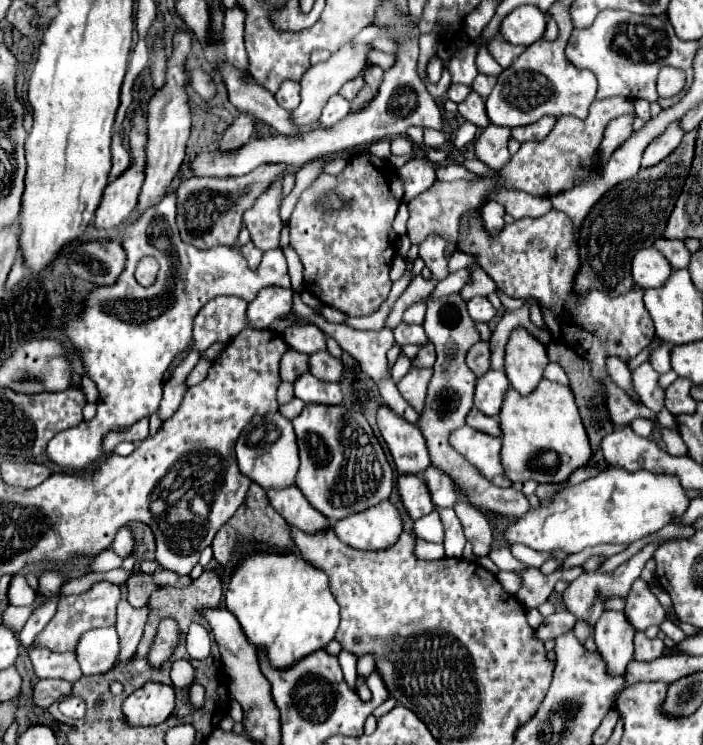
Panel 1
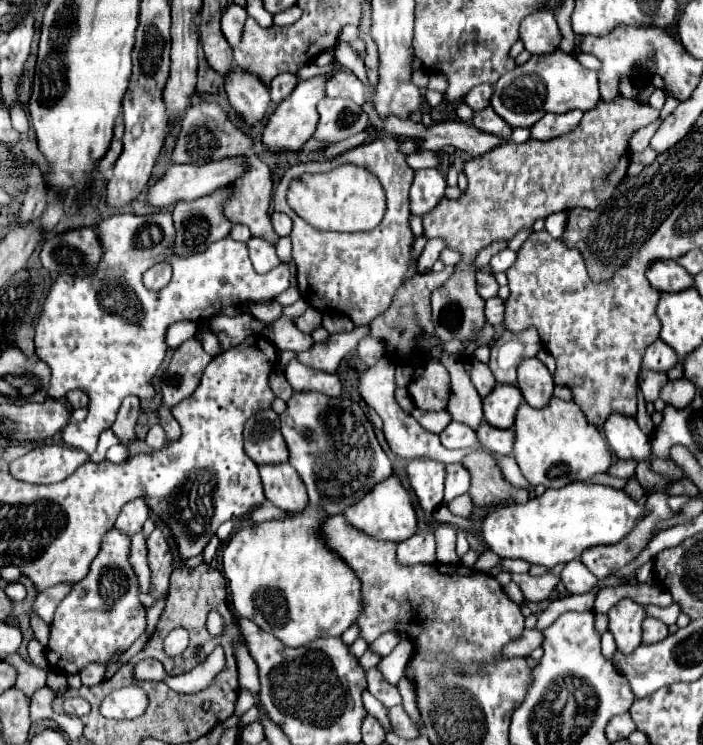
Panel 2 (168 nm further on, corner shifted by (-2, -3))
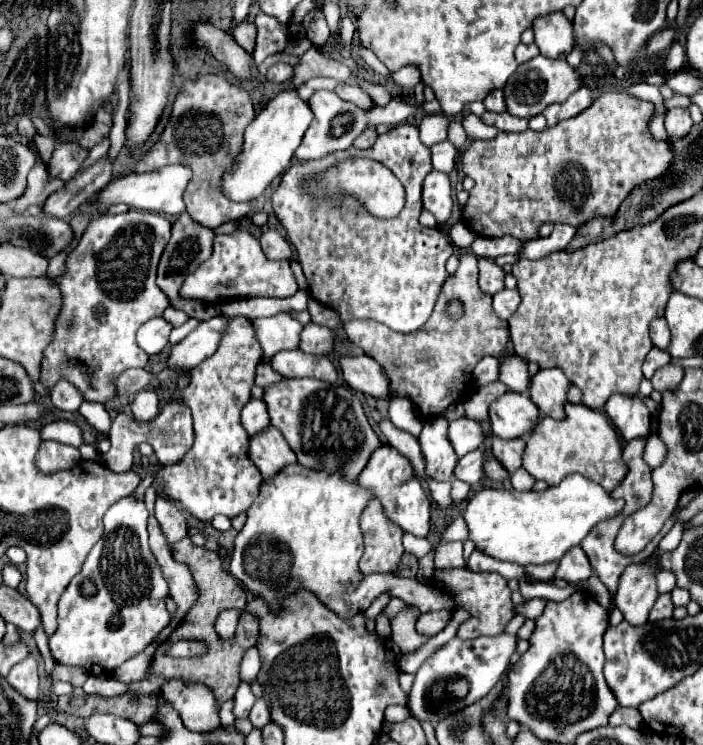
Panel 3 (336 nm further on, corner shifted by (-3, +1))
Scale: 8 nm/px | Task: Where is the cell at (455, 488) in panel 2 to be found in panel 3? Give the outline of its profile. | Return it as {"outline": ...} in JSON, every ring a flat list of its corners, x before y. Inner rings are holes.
{"outline":[[476,449,464,455,456,467,456,477,468,485,476,485,484,475,484,457,486,457,484,449]]}

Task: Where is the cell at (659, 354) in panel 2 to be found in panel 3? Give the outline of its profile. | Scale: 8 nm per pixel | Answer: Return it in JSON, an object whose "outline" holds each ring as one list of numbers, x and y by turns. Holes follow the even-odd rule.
{"outline":[[656,317,656,319,650,323,650,339,652,339,652,343,654,343,656,347,668,349,668,343,670,343,670,329,668,329,664,317]]}

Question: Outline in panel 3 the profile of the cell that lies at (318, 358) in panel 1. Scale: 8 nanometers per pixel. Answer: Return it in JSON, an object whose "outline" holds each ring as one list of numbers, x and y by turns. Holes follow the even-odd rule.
{"outline":[[314,321,302,327,300,349,310,355,330,355,334,349,334,333,328,327,322,327]]}

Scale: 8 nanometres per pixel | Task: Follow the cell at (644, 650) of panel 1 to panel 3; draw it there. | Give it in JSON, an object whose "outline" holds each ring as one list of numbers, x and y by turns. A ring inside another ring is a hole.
{"outline":[[662,593,652,611,650,611,650,621,658,621,658,619,668,619,672,617,672,611,674,611,674,605,672,605,672,599,670,599,670,593]]}

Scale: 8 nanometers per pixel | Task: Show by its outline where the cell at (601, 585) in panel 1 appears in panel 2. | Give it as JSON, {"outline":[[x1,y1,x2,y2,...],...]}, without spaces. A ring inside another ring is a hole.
{"outline":[[575,559,563,567,561,581,571,595,587,593,597,585,597,577,591,575,591,571,587,571,587,567,579,559]]}

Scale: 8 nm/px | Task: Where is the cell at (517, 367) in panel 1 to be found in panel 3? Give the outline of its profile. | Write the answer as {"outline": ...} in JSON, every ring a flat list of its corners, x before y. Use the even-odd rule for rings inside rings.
{"outline":[[542,369,532,377,530,399,540,407,542,415,552,419,564,419,568,387,570,381,562,369]]}

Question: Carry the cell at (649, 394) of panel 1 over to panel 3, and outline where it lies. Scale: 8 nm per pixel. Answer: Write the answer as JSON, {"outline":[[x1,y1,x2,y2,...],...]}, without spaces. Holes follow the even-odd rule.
{"outline":[[652,347,650,353,646,355,646,361,644,361,644,367,642,367,644,377,650,379,650,375,652,375,656,369,664,367,666,363,670,363,670,355,668,355,668,351,662,351,662,349,658,349,658,347]]}

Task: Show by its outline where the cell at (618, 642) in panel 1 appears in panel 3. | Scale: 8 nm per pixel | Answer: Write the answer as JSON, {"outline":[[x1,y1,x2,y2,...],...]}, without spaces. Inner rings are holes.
{"outline":[[654,551,650,559,628,565,620,577,620,587,616,593,616,607,624,613,628,623,648,621,648,613,658,599,656,573,660,571,660,551]]}

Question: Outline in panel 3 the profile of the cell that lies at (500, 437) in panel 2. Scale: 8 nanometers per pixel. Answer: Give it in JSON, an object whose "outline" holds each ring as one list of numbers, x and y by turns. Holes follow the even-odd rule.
{"outline":[[492,437,492,455,500,461,500,465,508,471,514,473,516,469,522,467,522,453,524,453,526,441,524,439,496,439]]}

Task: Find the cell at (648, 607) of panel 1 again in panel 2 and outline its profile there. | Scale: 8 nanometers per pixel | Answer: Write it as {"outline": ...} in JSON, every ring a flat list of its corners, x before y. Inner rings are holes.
{"outline":[[673,603,671,607,655,607,655,605,643,605,643,607,645,607,645,613,647,613,647,617,659,619,659,621,663,621,665,625,673,625,673,623,677,621,679,613,681,613,677,603]]}

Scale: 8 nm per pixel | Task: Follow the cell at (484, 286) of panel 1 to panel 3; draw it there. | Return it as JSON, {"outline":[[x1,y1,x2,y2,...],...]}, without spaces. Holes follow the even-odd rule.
{"outline":[[478,259,478,269,480,269,480,277,478,283,482,287,482,291,494,295,498,291,504,289,504,271,500,265,496,265,492,259]]}

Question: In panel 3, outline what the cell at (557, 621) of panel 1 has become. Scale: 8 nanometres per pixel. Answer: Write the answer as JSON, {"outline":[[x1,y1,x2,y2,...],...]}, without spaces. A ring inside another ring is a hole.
{"outline":[[500,633,496,637,476,639,450,639,438,647,414,675,414,685,408,695,408,709,416,721,428,721,436,725,448,715,462,711,464,707,480,701,500,681,508,669,508,659,516,651,516,635]]}

